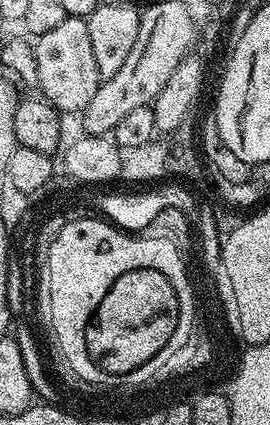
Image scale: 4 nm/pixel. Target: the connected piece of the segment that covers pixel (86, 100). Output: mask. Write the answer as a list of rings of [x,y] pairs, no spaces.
[[[67,17],[58,27],[46,31],[35,42],[36,85],[43,100],[50,102],[61,114],[83,114],[93,104],[94,91],[100,86],[98,63],[94,63],[94,50],[90,47],[90,31],[83,17]]]

